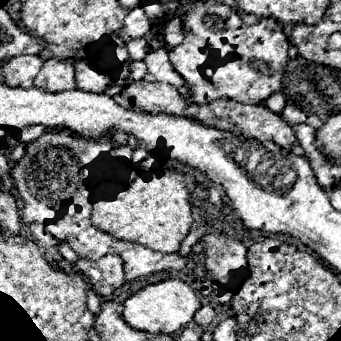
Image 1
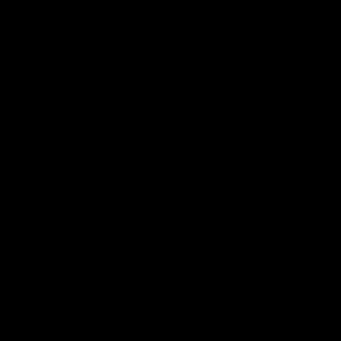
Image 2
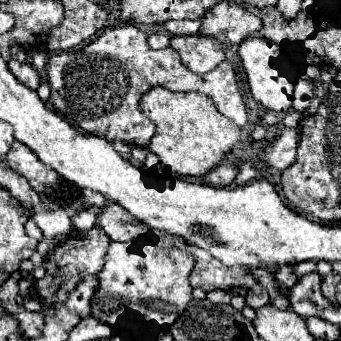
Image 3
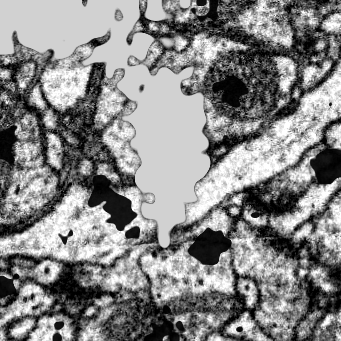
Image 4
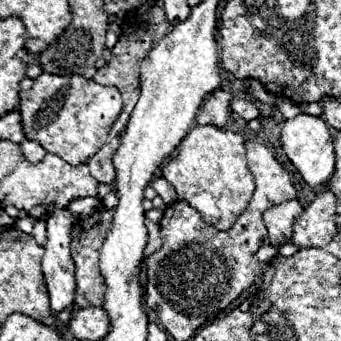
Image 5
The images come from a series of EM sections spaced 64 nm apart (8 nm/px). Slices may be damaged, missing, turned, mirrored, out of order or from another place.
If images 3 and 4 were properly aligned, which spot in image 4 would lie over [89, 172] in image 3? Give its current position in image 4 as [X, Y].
[251, 172]

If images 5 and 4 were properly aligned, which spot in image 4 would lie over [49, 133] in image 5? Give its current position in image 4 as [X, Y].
[217, 289]

